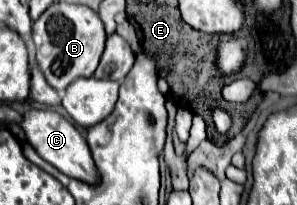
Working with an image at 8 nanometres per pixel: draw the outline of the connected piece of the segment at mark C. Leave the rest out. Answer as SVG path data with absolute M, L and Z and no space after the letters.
M30 110L30 112L24 114L24 120L22 120L20 126L26 132L26 138L34 146L34 150L46 162L50 162L54 168L58 168L62 174L76 178L76 180L82 180L90 186L100 182L100 172L98 172L96 162L90 154L86 138L74 128L74 124L70 124L58 112L54 112L54 110Z

